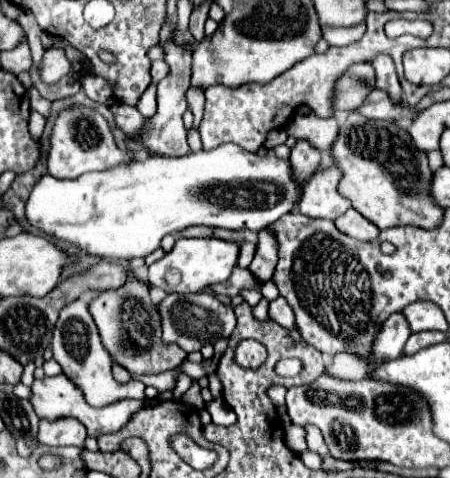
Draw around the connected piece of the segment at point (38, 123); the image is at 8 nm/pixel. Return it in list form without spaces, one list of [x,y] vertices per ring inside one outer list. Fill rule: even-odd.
[[[34,110],[32,116],[30,116],[30,132],[32,132],[32,136],[40,136],[44,132],[44,124],[46,124],[46,118]]]

